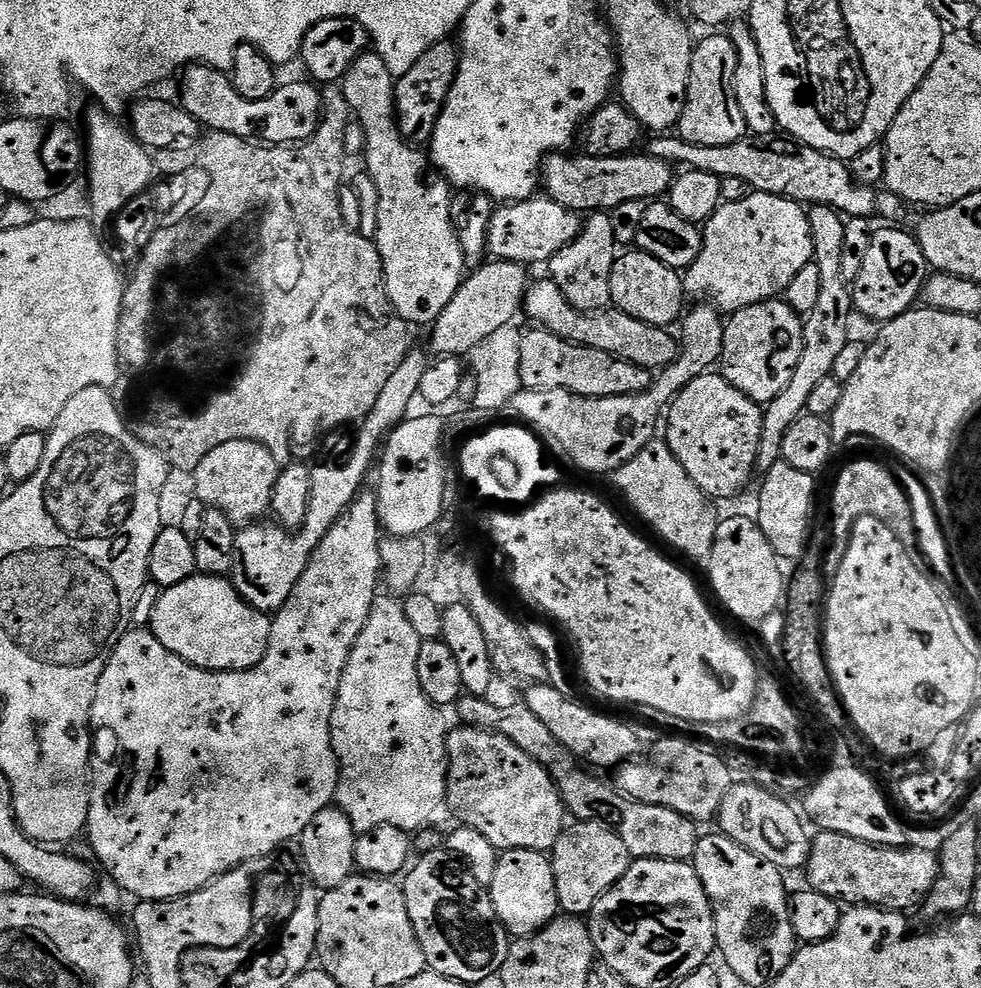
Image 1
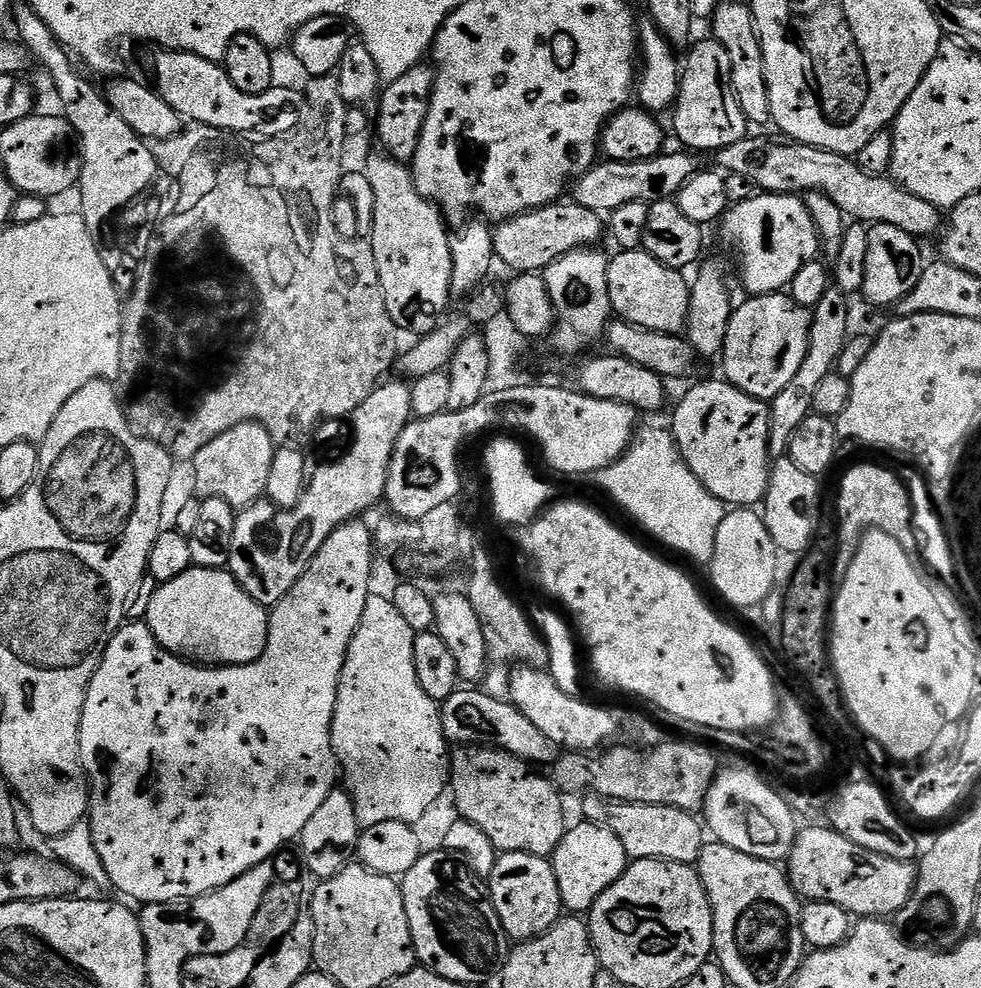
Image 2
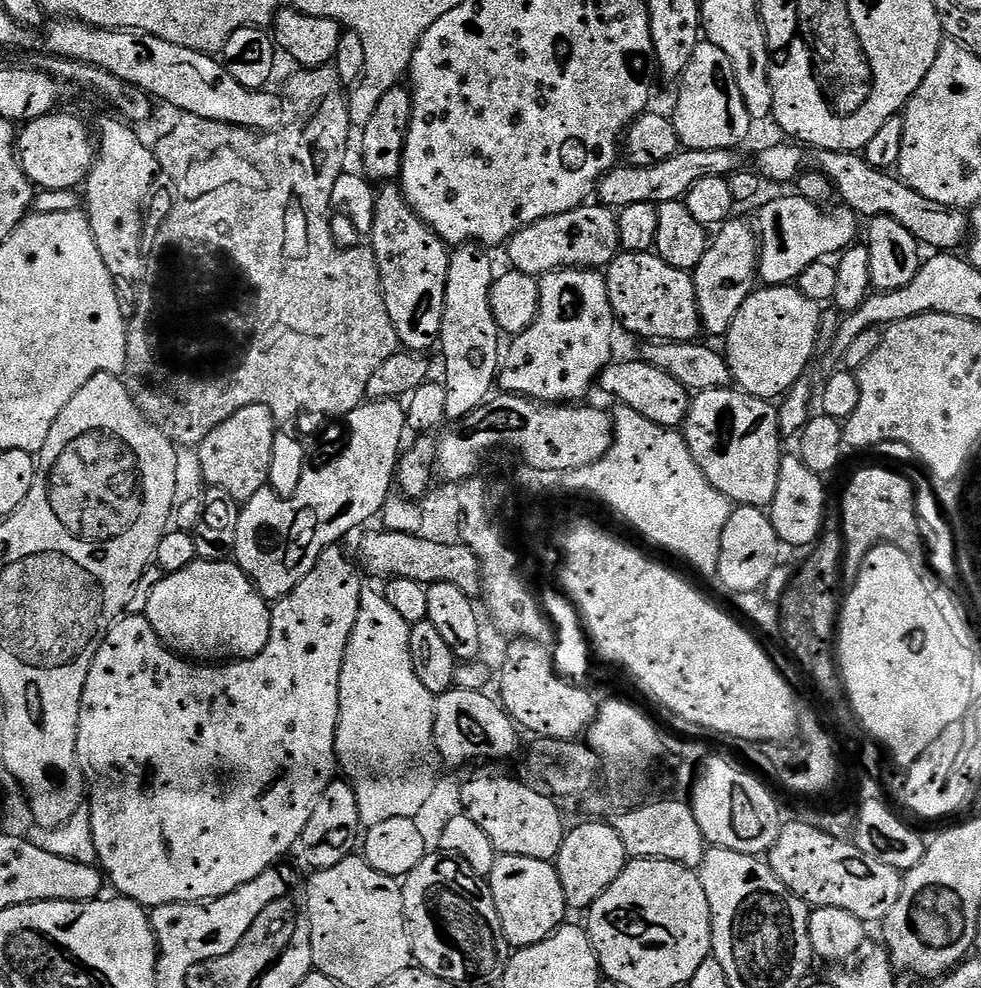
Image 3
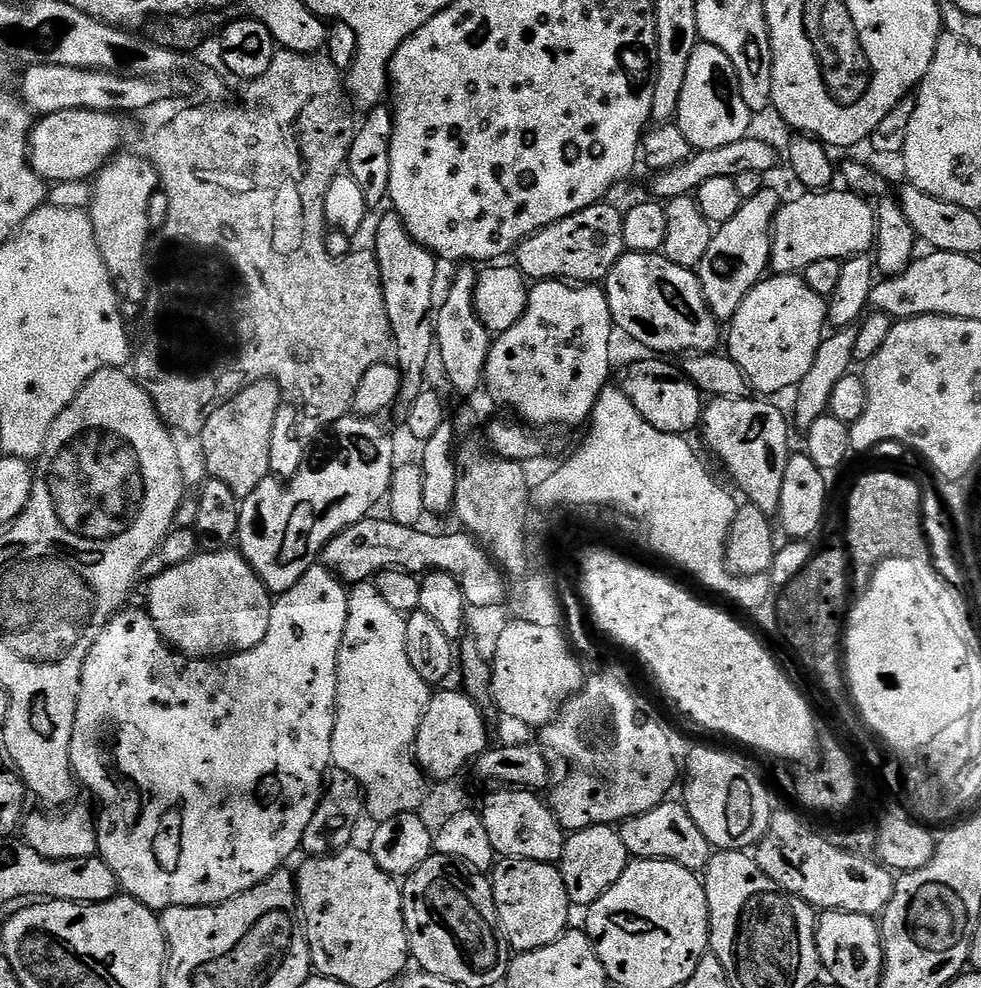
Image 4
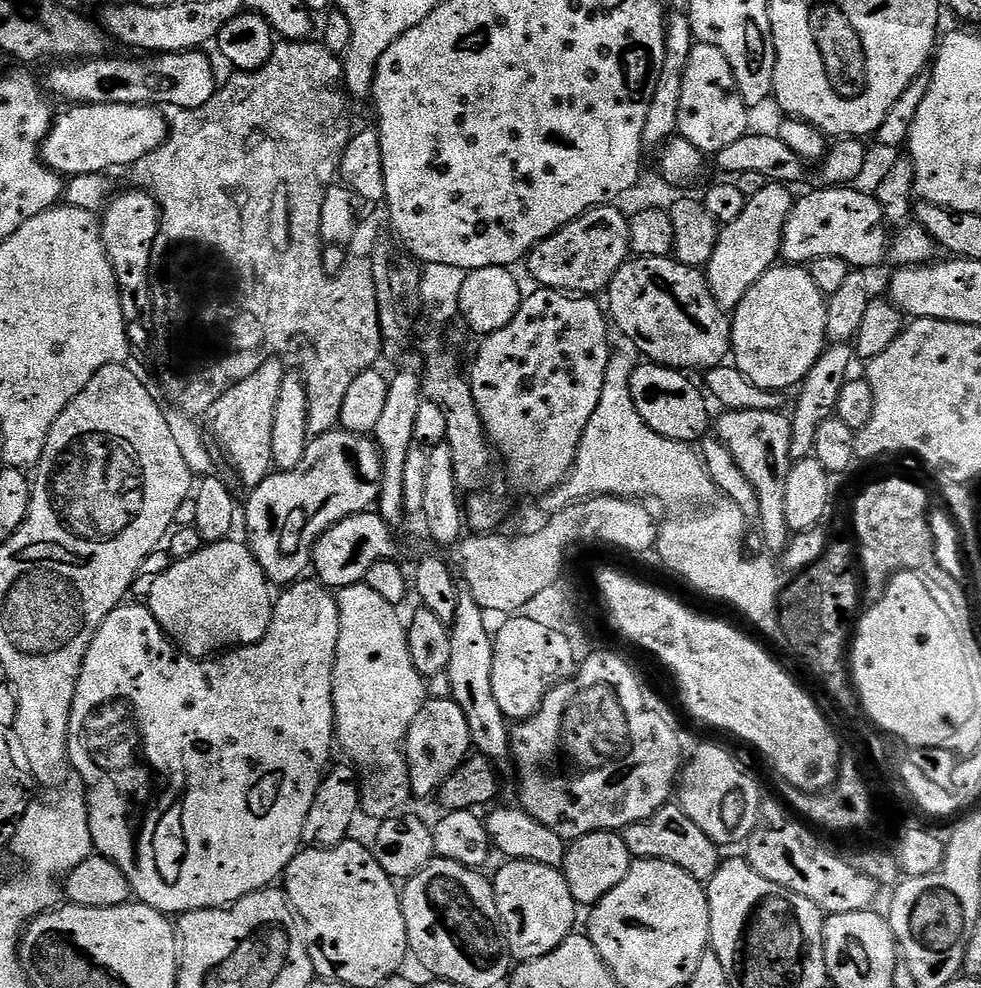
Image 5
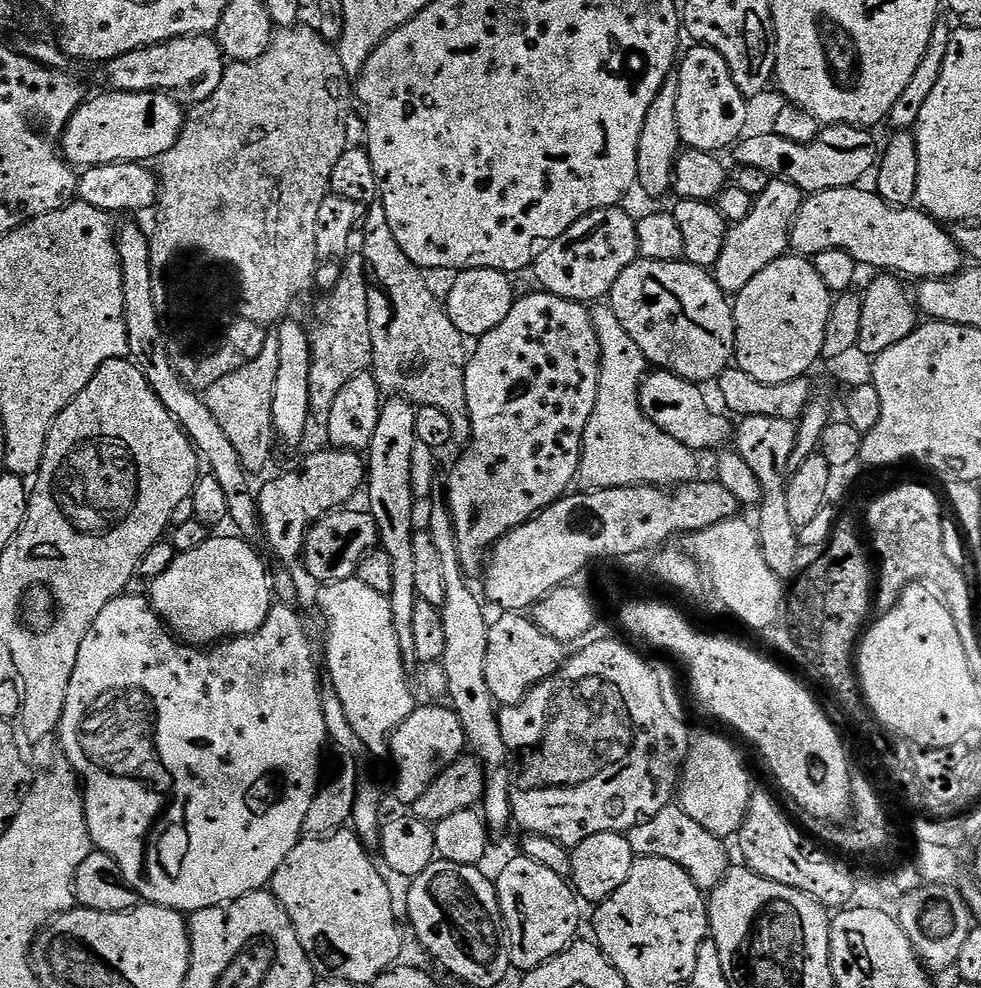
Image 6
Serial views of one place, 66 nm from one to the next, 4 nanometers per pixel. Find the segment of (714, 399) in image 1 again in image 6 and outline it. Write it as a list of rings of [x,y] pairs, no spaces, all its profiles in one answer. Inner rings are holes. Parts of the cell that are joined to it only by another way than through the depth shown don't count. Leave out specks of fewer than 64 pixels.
[[[746,416],[739,421],[734,432],[735,451],[746,458],[750,470],[754,470],[758,482],[762,482],[764,498],[758,505],[760,524],[755,525],[756,533],[760,535],[762,558],[766,558],[766,566],[770,566],[770,570],[774,570],[774,574],[782,578],[788,578],[788,575],[791,577],[797,571],[796,563],[802,553],[799,531],[796,523],[790,519],[790,510],[786,506],[786,485],[789,478],[786,466],[790,463],[790,450],[794,450],[795,437],[796,424],[782,418]]]

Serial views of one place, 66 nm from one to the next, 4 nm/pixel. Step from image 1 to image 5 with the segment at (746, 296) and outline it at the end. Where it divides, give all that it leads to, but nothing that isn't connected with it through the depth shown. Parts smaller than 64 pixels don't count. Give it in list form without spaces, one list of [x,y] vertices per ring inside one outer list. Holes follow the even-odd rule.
[[[820,186],[817,192],[804,196],[792,205],[792,213],[784,227],[782,256],[789,265],[804,266],[818,258],[842,258],[856,270],[876,268],[888,256],[889,225],[875,195],[859,192],[856,186]]]

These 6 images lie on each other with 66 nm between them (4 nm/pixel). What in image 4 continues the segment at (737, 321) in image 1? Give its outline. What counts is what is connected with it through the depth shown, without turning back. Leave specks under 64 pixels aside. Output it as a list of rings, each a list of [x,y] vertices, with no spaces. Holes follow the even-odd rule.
[[[772,274],[754,285],[750,294],[738,306],[738,314],[726,332],[727,355],[744,372],[757,393],[784,392],[795,389],[806,378],[818,346],[824,341],[828,324],[828,305],[825,297],[814,294],[806,286],[803,275]]]

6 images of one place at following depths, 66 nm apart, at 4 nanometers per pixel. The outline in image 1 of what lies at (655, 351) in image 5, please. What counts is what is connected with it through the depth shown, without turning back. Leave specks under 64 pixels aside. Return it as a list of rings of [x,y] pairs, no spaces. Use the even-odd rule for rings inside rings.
[[[639,250],[625,252],[628,252],[625,256],[624,253],[617,255],[614,270],[610,274],[612,304],[619,311],[630,314],[650,326],[668,328],[676,319],[677,323],[685,311],[684,300],[686,301],[681,273],[675,268],[658,262],[658,258],[645,252]]]

